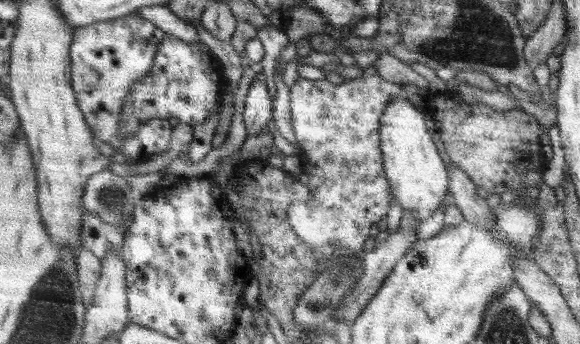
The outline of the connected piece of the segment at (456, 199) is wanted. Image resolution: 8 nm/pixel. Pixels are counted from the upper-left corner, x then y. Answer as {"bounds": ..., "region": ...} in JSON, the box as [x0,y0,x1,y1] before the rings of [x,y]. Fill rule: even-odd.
{"bounds":[448,160,494,224],"region":[[[450,160],[450,170],[448,170],[448,184],[450,184],[450,202],[462,212],[464,220],[470,220],[472,224],[490,224],[494,220],[492,210],[486,206],[484,198],[476,196],[476,184],[466,176],[462,168],[458,168]]]}

